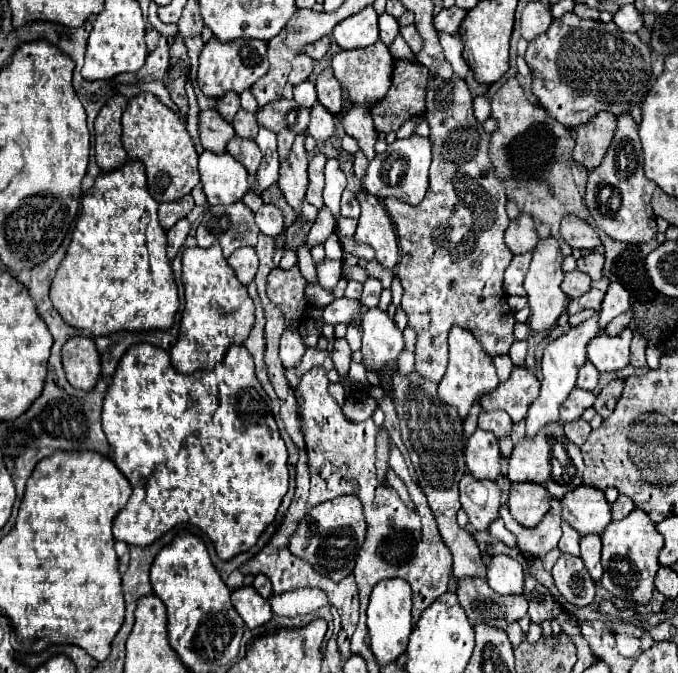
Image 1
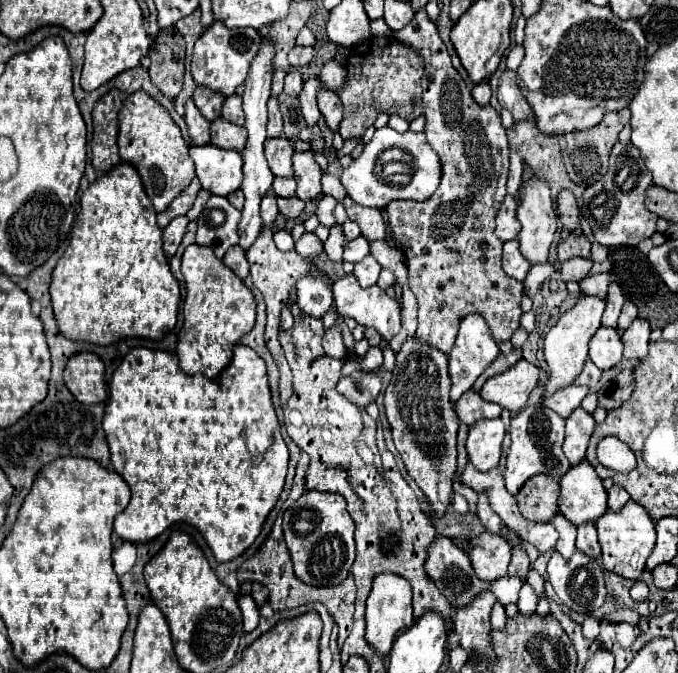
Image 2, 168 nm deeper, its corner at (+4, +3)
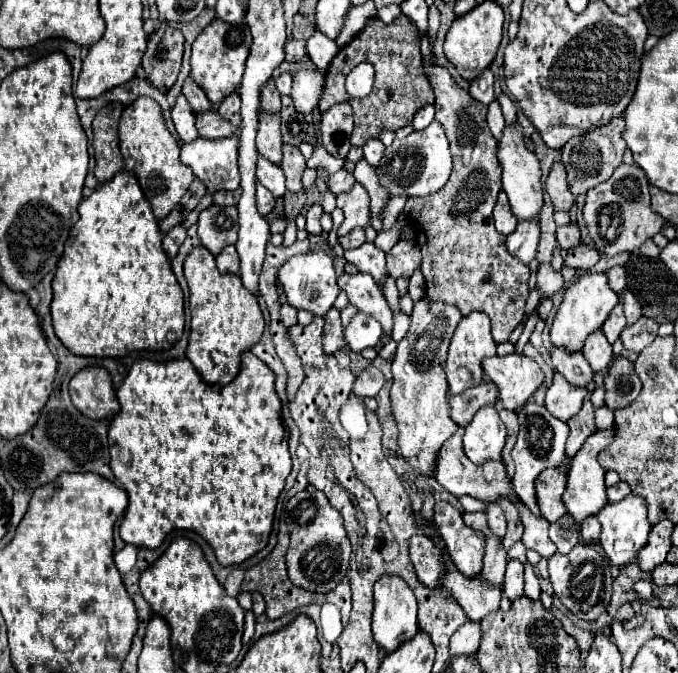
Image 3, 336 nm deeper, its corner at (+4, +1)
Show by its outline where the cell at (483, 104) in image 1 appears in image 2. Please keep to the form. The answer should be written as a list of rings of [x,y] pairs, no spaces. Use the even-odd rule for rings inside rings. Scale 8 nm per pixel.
[[[483,81],[483,83],[475,85],[473,91],[471,91],[471,95],[473,95],[473,99],[475,99],[479,105],[487,105],[487,103],[489,103],[489,97],[491,97],[491,87],[489,87],[489,83]]]

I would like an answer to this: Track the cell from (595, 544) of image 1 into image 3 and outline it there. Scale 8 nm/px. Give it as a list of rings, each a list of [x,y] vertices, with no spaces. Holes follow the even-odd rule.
[[[587,517],[587,519],[581,523],[581,537],[583,537],[583,543],[595,545],[595,543],[599,541],[599,533],[601,533],[601,525],[599,525],[597,517]]]

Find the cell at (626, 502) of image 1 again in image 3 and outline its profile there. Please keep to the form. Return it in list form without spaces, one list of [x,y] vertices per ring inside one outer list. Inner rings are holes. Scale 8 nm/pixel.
[[[619,481],[617,485],[613,485],[613,487],[607,489],[607,499],[609,499],[609,503],[617,503],[617,501],[625,499],[629,493],[631,493],[629,485],[623,483],[623,481]]]

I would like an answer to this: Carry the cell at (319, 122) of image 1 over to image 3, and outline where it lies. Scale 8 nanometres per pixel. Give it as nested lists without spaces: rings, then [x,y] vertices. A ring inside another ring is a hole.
[[[301,69],[293,75],[291,99],[301,115],[311,115],[317,109],[321,101],[321,91],[325,91],[325,71]]]

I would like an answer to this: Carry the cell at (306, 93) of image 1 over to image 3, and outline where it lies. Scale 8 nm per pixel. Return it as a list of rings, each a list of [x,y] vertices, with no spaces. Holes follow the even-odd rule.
[[[281,73],[281,77],[275,79],[275,85],[277,85],[277,91],[279,91],[281,95],[289,95],[289,93],[291,93],[291,85],[293,85],[291,73]]]

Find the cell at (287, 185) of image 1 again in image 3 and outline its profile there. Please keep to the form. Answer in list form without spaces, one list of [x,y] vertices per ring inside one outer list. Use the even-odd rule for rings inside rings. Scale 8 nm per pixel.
[[[261,111],[259,115],[259,131],[257,131],[257,151],[271,161],[273,165],[281,163],[283,139],[281,139],[281,119],[279,115],[267,115]]]

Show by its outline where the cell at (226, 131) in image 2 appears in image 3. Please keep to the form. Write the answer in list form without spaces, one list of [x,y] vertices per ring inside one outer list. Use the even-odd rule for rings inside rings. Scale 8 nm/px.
[[[207,111],[197,115],[197,131],[205,139],[225,139],[229,135],[237,135],[239,129],[215,111]]]

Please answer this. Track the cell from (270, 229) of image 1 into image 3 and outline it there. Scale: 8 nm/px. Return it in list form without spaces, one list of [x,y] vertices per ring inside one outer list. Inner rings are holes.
[[[257,183],[257,209],[261,215],[269,215],[275,207],[275,197],[269,189],[265,189],[261,183]]]

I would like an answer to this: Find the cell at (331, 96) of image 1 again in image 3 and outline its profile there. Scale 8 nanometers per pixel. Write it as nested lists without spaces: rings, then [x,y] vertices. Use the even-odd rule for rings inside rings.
[[[337,103],[323,113],[321,137],[323,137],[323,147],[331,155],[345,159],[351,147],[349,143],[351,131],[353,131],[353,107],[349,103]]]

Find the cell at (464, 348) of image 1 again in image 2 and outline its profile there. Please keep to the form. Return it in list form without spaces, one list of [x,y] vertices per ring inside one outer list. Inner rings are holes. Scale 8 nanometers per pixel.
[[[467,315],[461,321],[461,327],[459,327],[457,339],[453,343],[453,349],[449,351],[449,375],[451,375],[451,383],[453,383],[451,391],[449,391],[451,403],[455,403],[465,391],[469,391],[473,387],[473,383],[495,361],[497,355],[499,355],[499,347],[493,341],[491,329],[485,323],[485,319],[481,315]]]

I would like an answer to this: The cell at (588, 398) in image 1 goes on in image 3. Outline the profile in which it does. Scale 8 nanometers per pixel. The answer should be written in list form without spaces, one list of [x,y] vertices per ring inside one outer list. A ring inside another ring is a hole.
[[[555,371],[553,383],[551,383],[551,387],[547,389],[547,395],[545,395],[545,407],[557,419],[567,421],[569,417],[573,417],[581,409],[587,393],[589,391],[585,387],[573,387],[573,385],[569,385],[565,381],[565,377]]]

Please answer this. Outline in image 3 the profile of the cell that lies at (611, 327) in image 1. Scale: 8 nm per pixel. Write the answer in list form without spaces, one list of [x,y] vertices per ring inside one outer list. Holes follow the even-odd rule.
[[[625,293],[623,297],[623,305],[625,305],[625,317],[627,317],[627,325],[635,323],[639,317],[641,317],[641,307],[637,303],[637,299],[633,297],[633,293]]]

